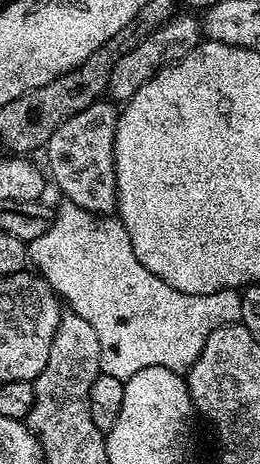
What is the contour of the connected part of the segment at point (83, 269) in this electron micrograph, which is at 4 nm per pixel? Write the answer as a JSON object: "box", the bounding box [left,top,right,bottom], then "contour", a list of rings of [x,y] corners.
{"box":[28,201,243,380],"contour":[[[65,201],[63,205],[64,207],[61,210],[57,209],[55,211],[51,228],[46,232],[42,232],[42,236],[38,236],[33,242],[28,243],[28,256],[34,263],[40,277],[45,278],[52,285],[53,290],[63,299],[67,300],[69,298],[72,301],[71,309],[84,317],[94,328],[94,332],[98,332],[98,344],[102,348],[100,368],[103,373],[126,380],[130,376],[134,376],[136,372],[142,372],[144,368],[154,368],[155,366],[170,368],[177,372],[187,371],[188,367],[192,366],[198,360],[198,356],[212,332],[223,326],[237,325],[241,321],[243,314],[240,290],[223,290],[222,292],[214,292],[213,294],[187,294],[186,292],[178,292],[178,288],[170,288],[170,284],[166,284],[166,280],[154,276],[154,272],[150,272],[150,268],[146,268],[138,260],[138,256],[132,251],[130,236],[126,232],[126,228],[121,224],[119,217],[97,216],[91,210],[85,208],[85,206],[76,206],[75,203],[70,201]]]}

